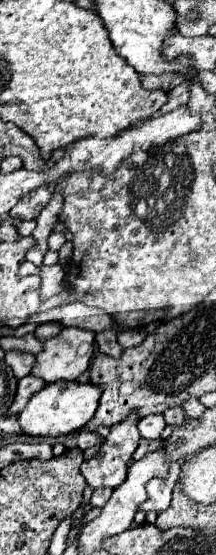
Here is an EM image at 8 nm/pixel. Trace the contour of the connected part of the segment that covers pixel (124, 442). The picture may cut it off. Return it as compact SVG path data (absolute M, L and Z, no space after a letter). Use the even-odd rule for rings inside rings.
M133 411L127 419L111 427L111 433L99 447L97 455L81 465L81 473L87 479L87 485L91 485L93 489L117 487L125 481L127 463L131 461L131 455L141 439L137 423L139 417Z

